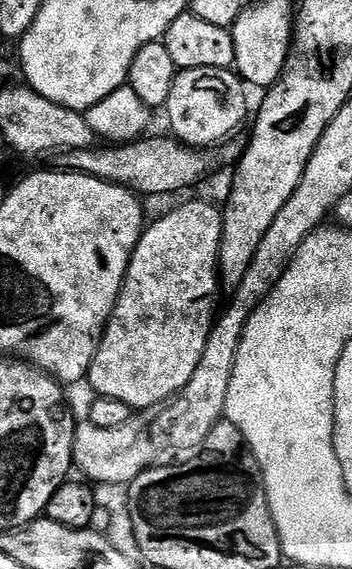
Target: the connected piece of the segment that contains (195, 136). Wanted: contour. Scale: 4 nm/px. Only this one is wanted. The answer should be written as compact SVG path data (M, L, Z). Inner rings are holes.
M194 68L179 71L170 88L166 107L168 122L173 130L171 133L185 146L193 148L212 148L229 141L239 131L236 129L248 114L247 92L240 75L231 69Z

